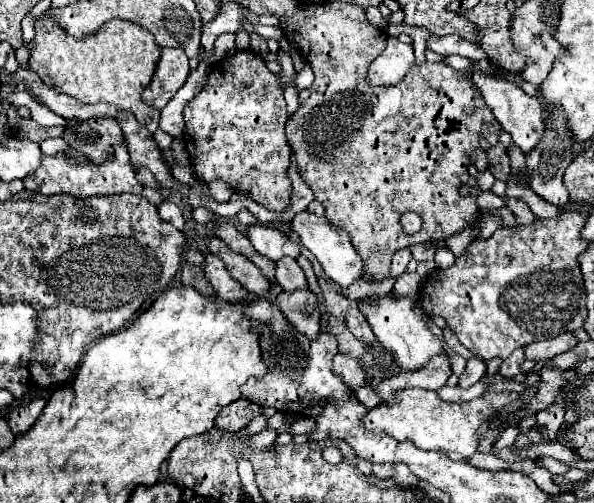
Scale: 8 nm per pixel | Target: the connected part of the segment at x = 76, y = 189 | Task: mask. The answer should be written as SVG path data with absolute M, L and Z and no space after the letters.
M122 142L118 146L114 146L114 154L112 158L108 158L102 164L94 164L94 162L76 162L70 160L72 156L68 152L58 152L56 156L42 156L40 166L28 174L24 178L24 188L32 190L32 192L40 192L44 196L52 196L52 194L72 194L78 198L86 198L86 196L106 196L106 194L140 194L142 186L136 180L134 174L134 166L130 162L130 154L128 154L128 146Z

